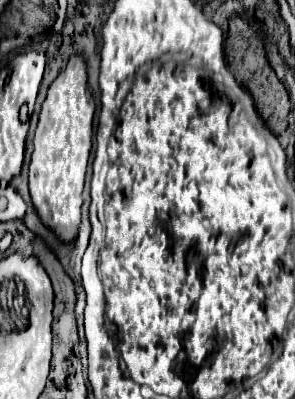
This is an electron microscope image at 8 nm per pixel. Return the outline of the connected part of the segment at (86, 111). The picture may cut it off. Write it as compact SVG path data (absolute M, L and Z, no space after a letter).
M73 54L47 90L29 164L29 192L35 210L43 224L49 226L63 242L77 236L77 226L81 222L81 192L91 154L93 118L95 100L93 90L87 84L87 64L81 54Z

